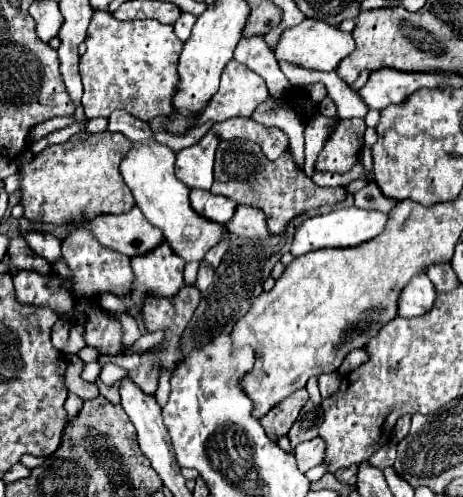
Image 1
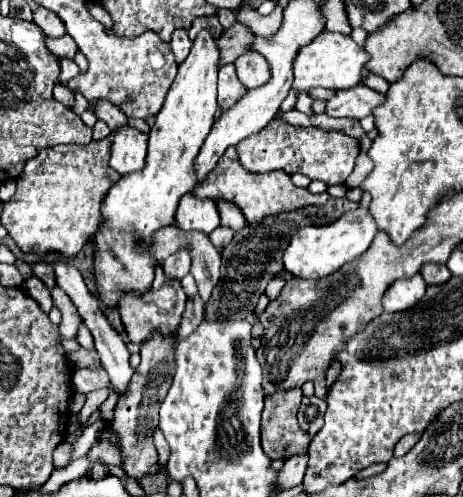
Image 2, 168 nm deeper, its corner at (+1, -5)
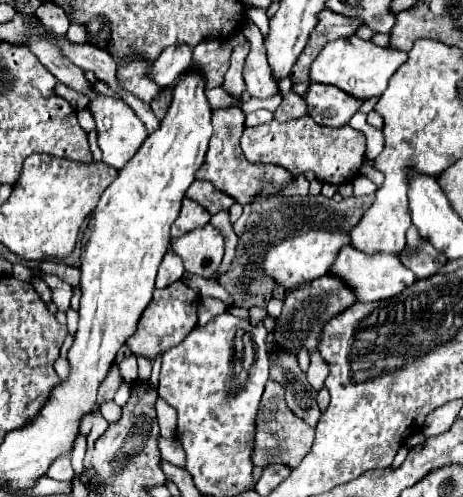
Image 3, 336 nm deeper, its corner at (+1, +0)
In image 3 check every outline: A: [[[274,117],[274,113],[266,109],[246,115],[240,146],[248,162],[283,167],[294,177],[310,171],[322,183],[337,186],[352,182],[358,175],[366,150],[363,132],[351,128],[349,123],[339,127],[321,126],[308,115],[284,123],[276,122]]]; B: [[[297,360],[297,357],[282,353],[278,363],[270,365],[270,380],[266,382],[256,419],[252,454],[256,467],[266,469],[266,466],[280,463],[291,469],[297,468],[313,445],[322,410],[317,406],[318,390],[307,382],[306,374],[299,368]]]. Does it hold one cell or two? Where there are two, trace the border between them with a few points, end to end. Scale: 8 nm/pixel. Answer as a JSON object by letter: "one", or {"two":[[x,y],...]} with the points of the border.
{"A":{"two":[[274,119],[266,123],[246,127]]},"B":{"two":[[270,379],[279,381],[284,387],[285,404],[309,425],[315,427]]}}

